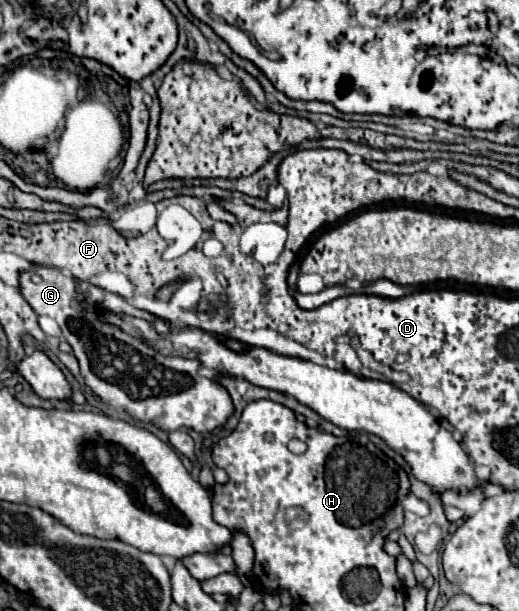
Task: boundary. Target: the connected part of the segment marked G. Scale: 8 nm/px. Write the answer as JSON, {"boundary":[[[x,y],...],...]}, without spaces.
{"boundary":[[[37,266],[33,272],[23,272],[19,288],[39,316],[49,316],[59,324],[63,338],[73,348],[73,356],[79,362],[85,384],[111,408],[125,410],[135,420],[151,422],[167,432],[191,428],[201,434],[209,434],[217,426],[223,426],[231,412],[235,412],[231,396],[227,396],[227,388],[223,388],[217,380],[207,382],[197,374],[201,368],[199,360],[163,356],[149,348],[143,340],[101,320],[103,312],[129,314],[149,320],[155,324],[155,330],[163,334],[169,332],[169,324],[163,318],[135,308],[125,298],[81,282],[71,274],[65,276],[59,268],[51,266]]]}

